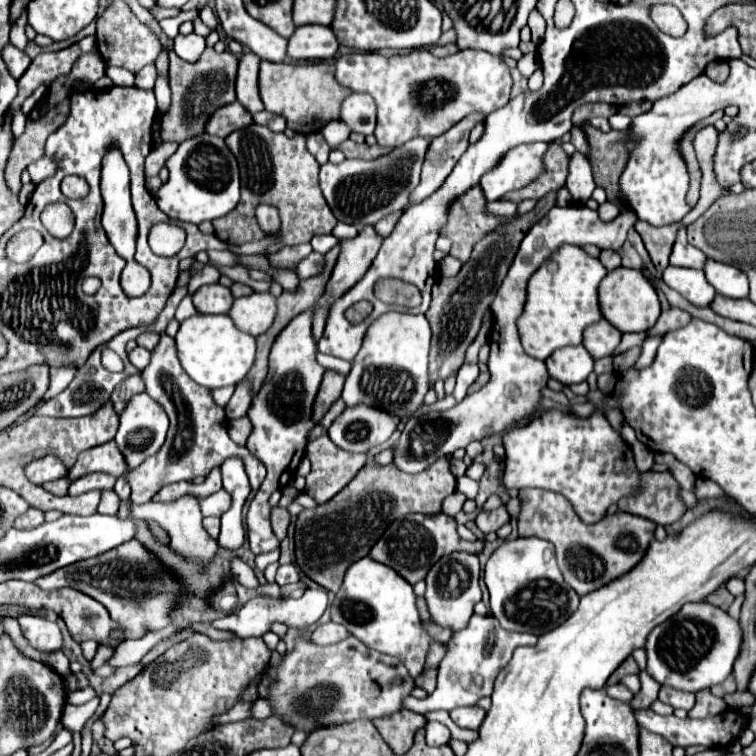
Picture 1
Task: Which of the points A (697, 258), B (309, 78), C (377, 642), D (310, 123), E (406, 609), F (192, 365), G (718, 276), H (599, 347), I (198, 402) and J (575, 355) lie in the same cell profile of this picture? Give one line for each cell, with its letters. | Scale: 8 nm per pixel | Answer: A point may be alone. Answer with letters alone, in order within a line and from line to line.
A
B D
C E
F
G
H
I
J

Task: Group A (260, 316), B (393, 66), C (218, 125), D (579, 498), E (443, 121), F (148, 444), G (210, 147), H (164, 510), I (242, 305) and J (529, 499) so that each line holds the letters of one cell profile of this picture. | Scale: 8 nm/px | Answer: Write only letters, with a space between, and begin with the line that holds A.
A I
B E
C
D
F
G
H
J

